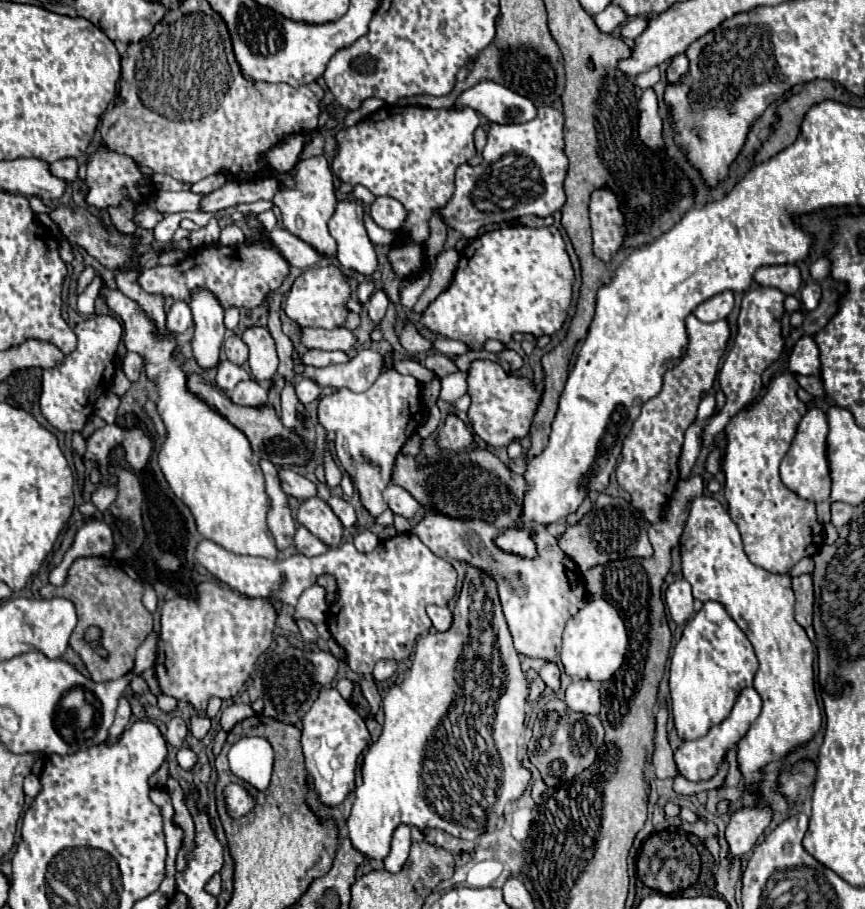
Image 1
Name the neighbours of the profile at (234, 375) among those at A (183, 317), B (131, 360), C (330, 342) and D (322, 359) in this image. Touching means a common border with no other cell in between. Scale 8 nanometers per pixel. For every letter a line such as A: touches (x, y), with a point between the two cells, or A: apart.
A: apart
B: apart
C: apart
D: apart

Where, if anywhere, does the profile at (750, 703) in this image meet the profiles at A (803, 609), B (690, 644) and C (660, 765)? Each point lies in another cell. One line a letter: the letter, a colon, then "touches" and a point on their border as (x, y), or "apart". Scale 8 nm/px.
A: apart
B: touches (723, 719)
C: touches (674, 762)

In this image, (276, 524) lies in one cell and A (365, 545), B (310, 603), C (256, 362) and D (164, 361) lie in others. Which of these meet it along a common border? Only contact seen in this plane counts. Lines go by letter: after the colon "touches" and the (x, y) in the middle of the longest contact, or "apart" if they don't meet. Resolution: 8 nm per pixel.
A: apart
B: apart
C: apart
D: touches (267, 507)

